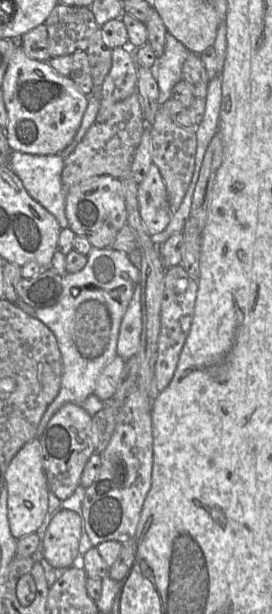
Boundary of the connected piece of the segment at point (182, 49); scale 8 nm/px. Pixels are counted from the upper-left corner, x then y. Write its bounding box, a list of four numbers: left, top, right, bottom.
[151,33,190,106]

